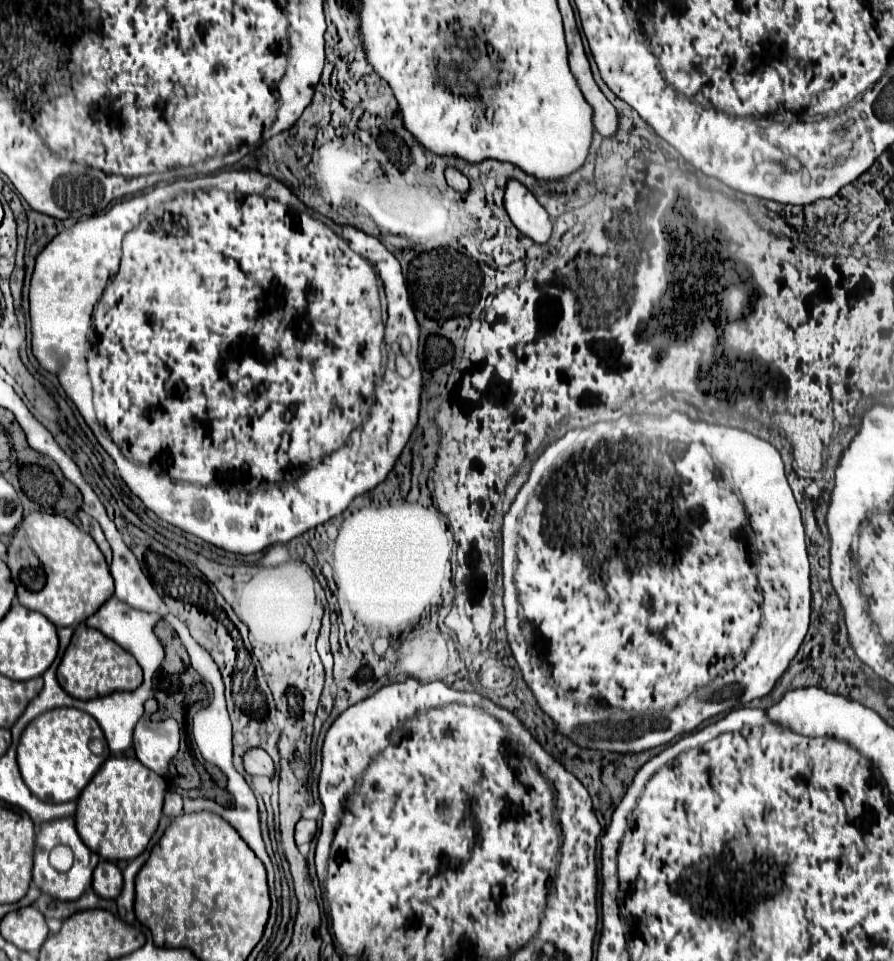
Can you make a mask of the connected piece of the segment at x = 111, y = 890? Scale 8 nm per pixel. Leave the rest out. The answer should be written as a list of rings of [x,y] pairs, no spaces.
[[[100,860],[94,878],[92,878],[92,890],[98,892],[102,898],[116,898],[122,890],[122,874],[114,862]]]

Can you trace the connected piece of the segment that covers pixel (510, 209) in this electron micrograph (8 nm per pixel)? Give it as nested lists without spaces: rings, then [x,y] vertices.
[[[508,180],[504,206],[514,226],[538,244],[544,244],[552,234],[552,220],[534,194],[518,180]]]

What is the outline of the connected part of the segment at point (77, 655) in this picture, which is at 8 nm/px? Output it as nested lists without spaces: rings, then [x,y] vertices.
[[[78,624],[64,652],[64,658],[56,670],[56,678],[58,678],[58,684],[70,696],[80,700],[90,700],[90,698],[106,696],[116,690],[136,690],[142,684],[142,668],[138,666],[132,654],[128,654],[110,638],[106,638],[102,632],[86,624]]]

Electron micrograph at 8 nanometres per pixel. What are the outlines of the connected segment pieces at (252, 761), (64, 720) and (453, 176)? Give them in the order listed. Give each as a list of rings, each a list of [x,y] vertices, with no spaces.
[[[250,748],[244,754],[244,770],[248,774],[262,774],[262,776],[272,776],[274,764],[272,758],[262,750],[262,748]]]
[[[54,708],[54,710],[48,710],[44,714],[40,714],[38,718],[34,718],[26,730],[22,732],[22,738],[18,742],[18,768],[20,768],[20,774],[22,774],[22,780],[24,784],[28,786],[28,790],[44,800],[44,802],[70,802],[70,800],[76,800],[80,796],[80,792],[84,790],[84,786],[90,782],[90,778],[94,776],[94,772],[102,766],[102,762],[110,756],[108,750],[104,750],[102,754],[94,754],[90,750],[90,740],[94,738],[100,738],[104,736],[98,722],[82,712],[82,710],[76,710],[76,708]]]
[[[448,166],[446,170],[444,170],[444,176],[446,176],[446,182],[448,182],[448,186],[452,186],[454,190],[460,190],[460,192],[464,192],[464,190],[468,190],[468,178],[458,170],[458,168],[454,168],[454,166]]]

